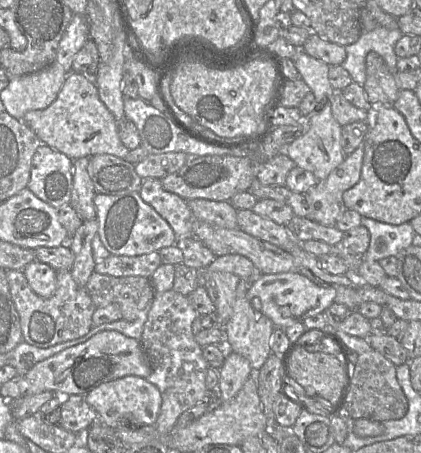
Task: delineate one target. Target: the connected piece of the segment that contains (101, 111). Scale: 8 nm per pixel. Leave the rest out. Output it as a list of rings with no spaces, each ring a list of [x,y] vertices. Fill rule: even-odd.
[[[70,72],[55,101],[43,110],[28,111],[22,120],[43,144],[65,154],[70,159],[100,154],[124,159],[128,153],[119,138],[119,123],[99,98],[92,77]]]

